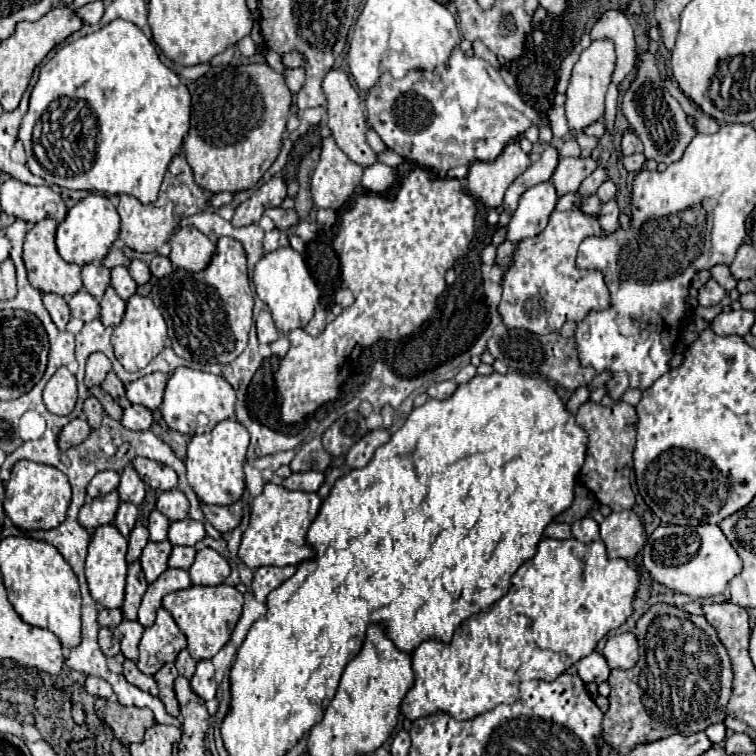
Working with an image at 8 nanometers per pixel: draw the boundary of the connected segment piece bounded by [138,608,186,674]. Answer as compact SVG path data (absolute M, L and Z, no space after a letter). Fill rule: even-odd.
M160 608L154 626L146 628L144 636L140 640L138 668L144 674L156 674L166 664L166 658L160 654L160 650L170 642L174 644L176 652L186 648L186 636L180 632L172 614L164 608Z

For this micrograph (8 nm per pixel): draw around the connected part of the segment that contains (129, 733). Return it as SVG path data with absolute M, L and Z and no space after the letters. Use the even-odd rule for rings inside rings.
M98 698L96 700L96 714L114 730L114 736L124 744L138 744L144 740L144 732L156 724L152 712L148 708L134 708L122 706L116 700Z

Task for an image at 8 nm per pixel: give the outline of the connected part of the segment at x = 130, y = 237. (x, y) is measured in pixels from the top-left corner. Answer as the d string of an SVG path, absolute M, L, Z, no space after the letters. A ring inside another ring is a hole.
M180 150L168 170L166 170L166 176L164 176L164 182L162 182L162 188L160 188L160 196L154 204L140 204L136 198L132 196L126 196L122 194L120 196L120 204L118 204L118 214L120 214L120 240L136 250L136 252L156 252L162 244L166 244L174 232L174 228L180 224L182 218L186 216L192 216L192 214L198 214L206 208L210 208L208 200L212 198L214 194L210 194L208 190L200 188L196 182L194 182L194 176L192 176L192 170L186 162L186 156L184 152Z

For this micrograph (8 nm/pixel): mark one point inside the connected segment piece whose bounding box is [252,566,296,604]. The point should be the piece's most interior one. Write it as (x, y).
(266, 579)

